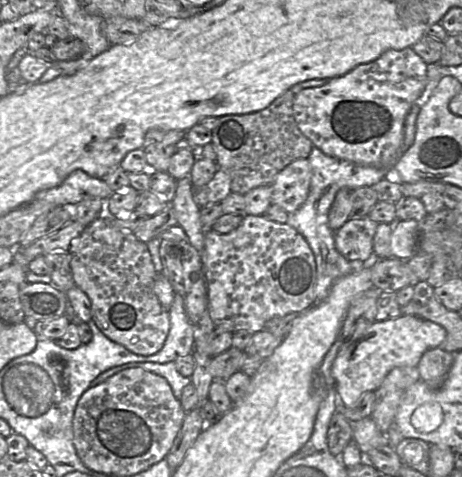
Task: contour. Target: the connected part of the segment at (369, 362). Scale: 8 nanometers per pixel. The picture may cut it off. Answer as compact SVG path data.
M400 315L395 319L375 321L360 339L344 342L334 359L331 374L340 404L354 407L365 393L375 392L392 369L402 366L417 367L422 355L429 349L440 347L445 338L446 330L441 325L416 315Z

